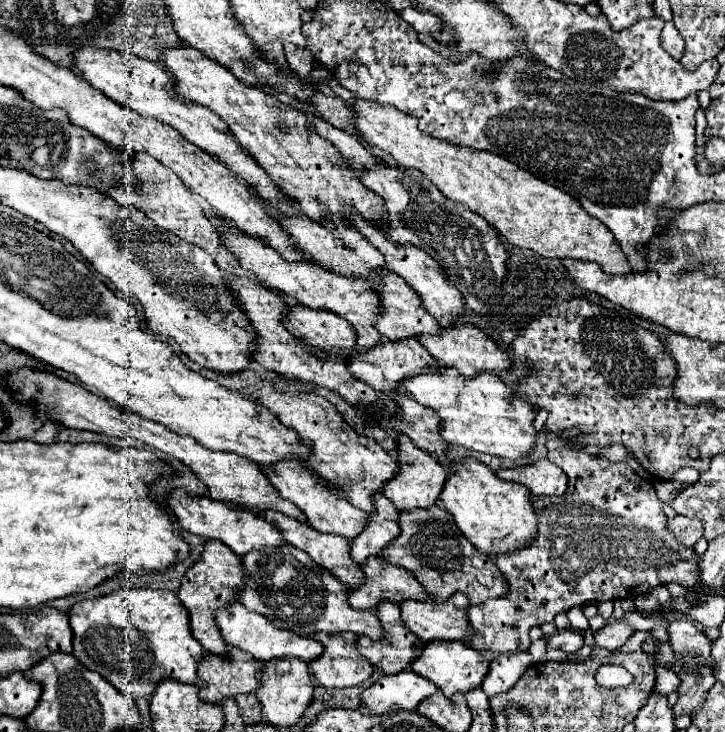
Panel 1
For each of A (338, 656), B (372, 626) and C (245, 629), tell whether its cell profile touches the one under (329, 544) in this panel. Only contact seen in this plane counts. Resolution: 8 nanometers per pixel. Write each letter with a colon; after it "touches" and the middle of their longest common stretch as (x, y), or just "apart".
A: apart
B: touches (320, 565)
C: apart

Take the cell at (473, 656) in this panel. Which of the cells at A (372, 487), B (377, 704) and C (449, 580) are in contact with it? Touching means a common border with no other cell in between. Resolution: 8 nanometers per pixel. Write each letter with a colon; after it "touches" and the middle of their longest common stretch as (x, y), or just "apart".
A: apart
B: touches (424, 677)
C: apart

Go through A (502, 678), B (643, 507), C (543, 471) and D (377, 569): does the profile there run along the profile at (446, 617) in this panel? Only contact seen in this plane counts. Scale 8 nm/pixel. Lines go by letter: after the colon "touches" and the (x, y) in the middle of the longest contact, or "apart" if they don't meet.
A: apart
B: touches (470, 623)
C: apart
D: touches (416, 600)

